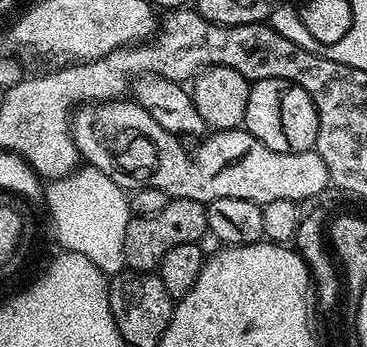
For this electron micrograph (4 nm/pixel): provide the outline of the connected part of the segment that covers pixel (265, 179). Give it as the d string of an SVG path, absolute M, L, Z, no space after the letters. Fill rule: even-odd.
M110 100L108 102L90 102L88 104L82 104L76 107L75 113L71 118L71 129L73 132L73 143L77 145L77 151L82 159L85 158L90 167L94 170L102 170L115 185L120 186L122 190L126 192L132 192L135 190L142 190L143 188L159 188L161 192L169 195L170 199L186 198L187 200L195 200L196 202L210 203L215 200L223 200L224 198L234 198L235 200L251 200L258 204L264 204L271 200L295 200L301 202L306 200L305 198L313 198L316 194L321 194L325 190L325 186L330 185L329 169L327 164L323 162L313 150L307 152L299 152L298 154L288 154L287 152L275 152L271 148L267 148L264 144L258 140L255 136L251 136L249 131L244 128L238 128L235 130L219 130L212 133L209 137L206 137L204 141L200 143L197 151L190 154L184 151L180 147L180 140L178 135L167 132L167 128L163 128L162 125L155 122L155 116L151 116L151 112L144 110L136 100Z

